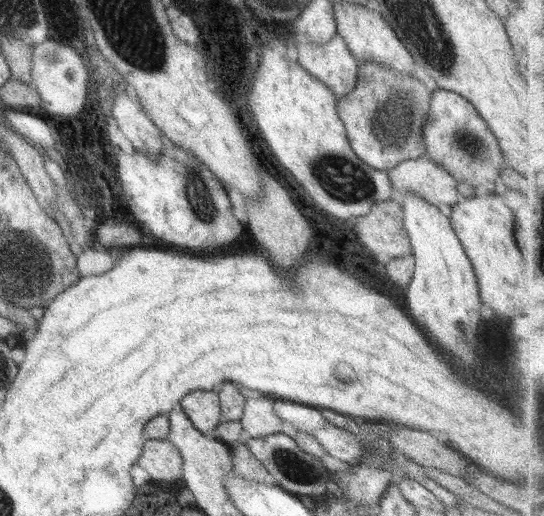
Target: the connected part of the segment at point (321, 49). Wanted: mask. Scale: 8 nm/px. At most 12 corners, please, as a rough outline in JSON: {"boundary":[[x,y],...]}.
{"boundary":[[340,35],[299,39],[297,61],[337,98],[356,87],[360,62]]}

